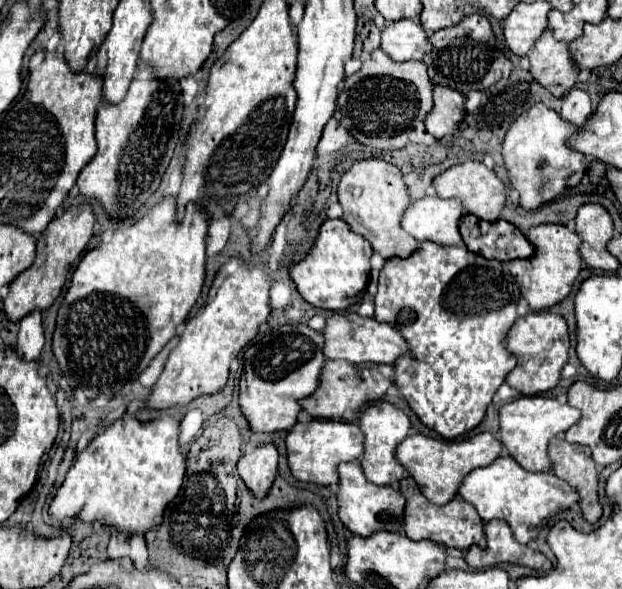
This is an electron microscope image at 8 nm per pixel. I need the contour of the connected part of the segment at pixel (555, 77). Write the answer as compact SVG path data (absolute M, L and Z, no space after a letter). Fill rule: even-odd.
M550 30L534 42L528 58L530 74L540 86L552 92L552 96L562 98L576 84L578 70L570 58L568 44L558 42Z

